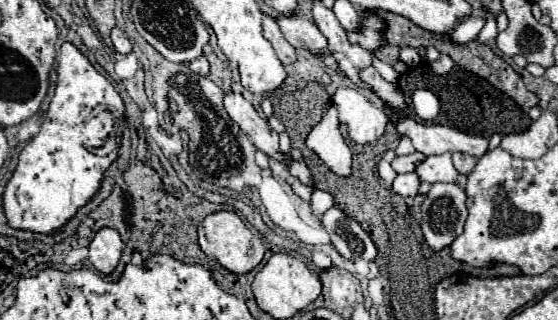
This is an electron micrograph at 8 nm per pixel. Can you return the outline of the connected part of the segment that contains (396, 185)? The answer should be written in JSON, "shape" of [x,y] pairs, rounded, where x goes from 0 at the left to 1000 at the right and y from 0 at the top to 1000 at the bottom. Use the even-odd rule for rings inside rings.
{"shape":[[[729,541],[729,547],[711,547],[704,566],[704,597],[722,609],[722,616],[744,616],[751,603],[754,559],[747,541]]]}

